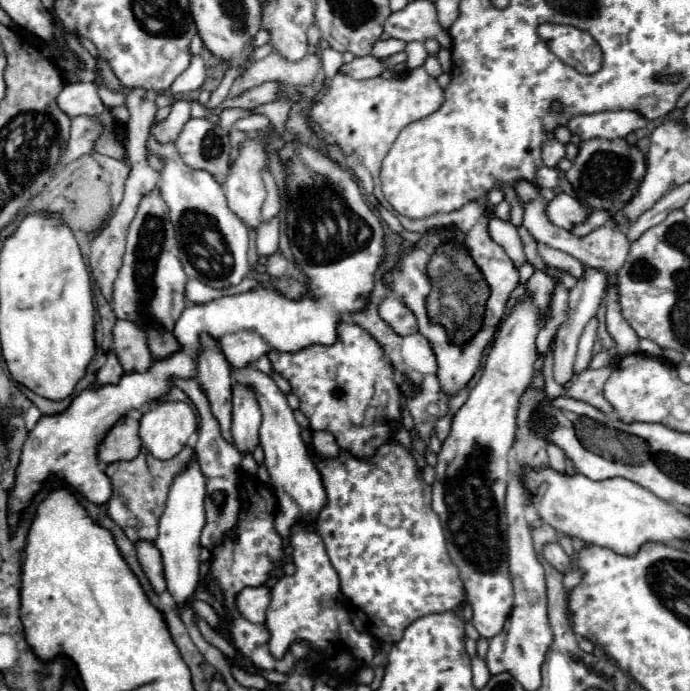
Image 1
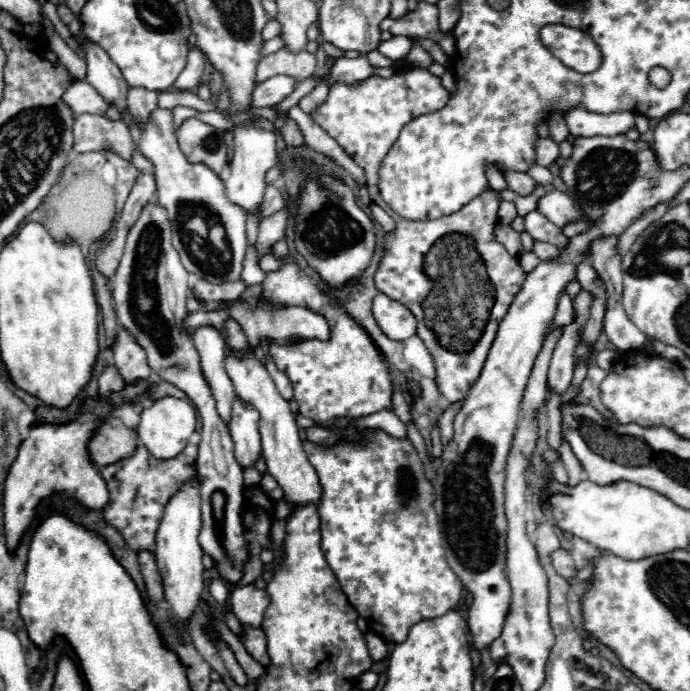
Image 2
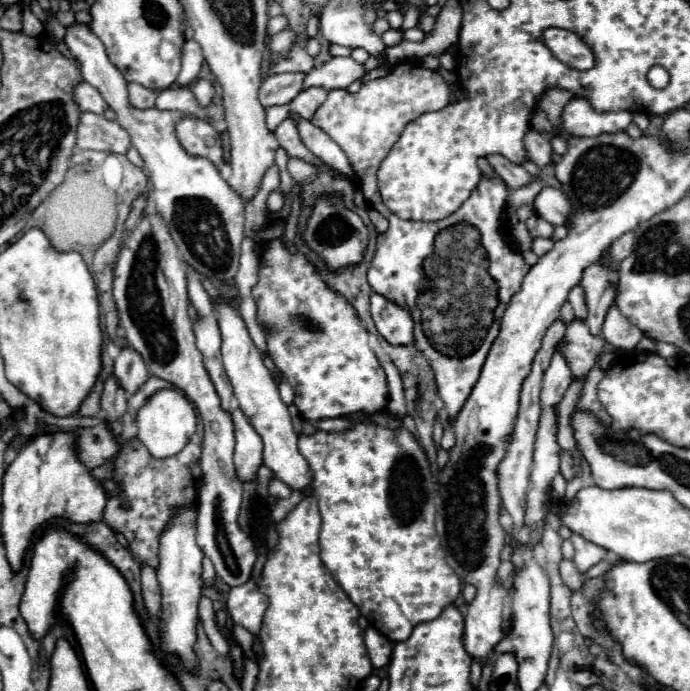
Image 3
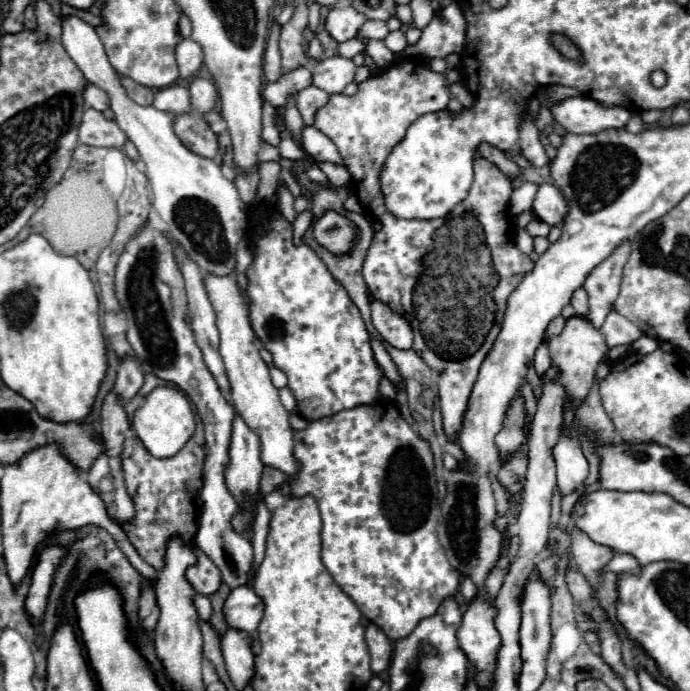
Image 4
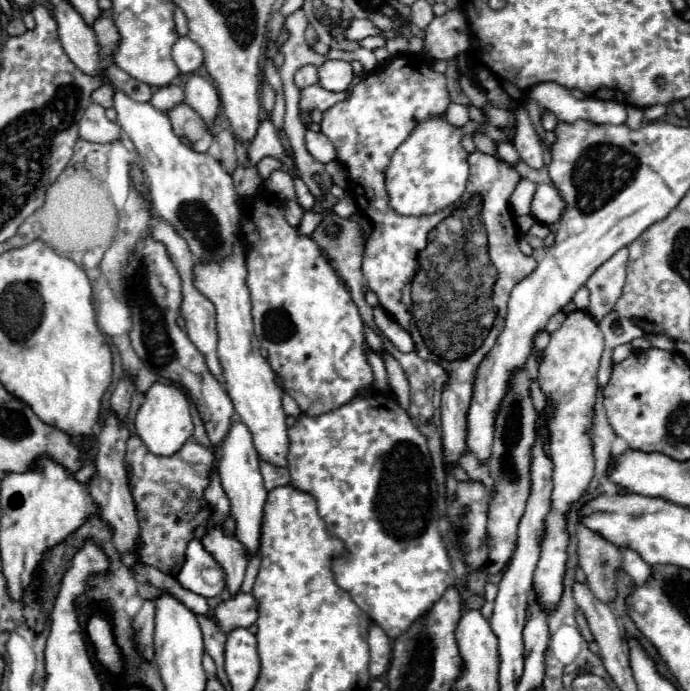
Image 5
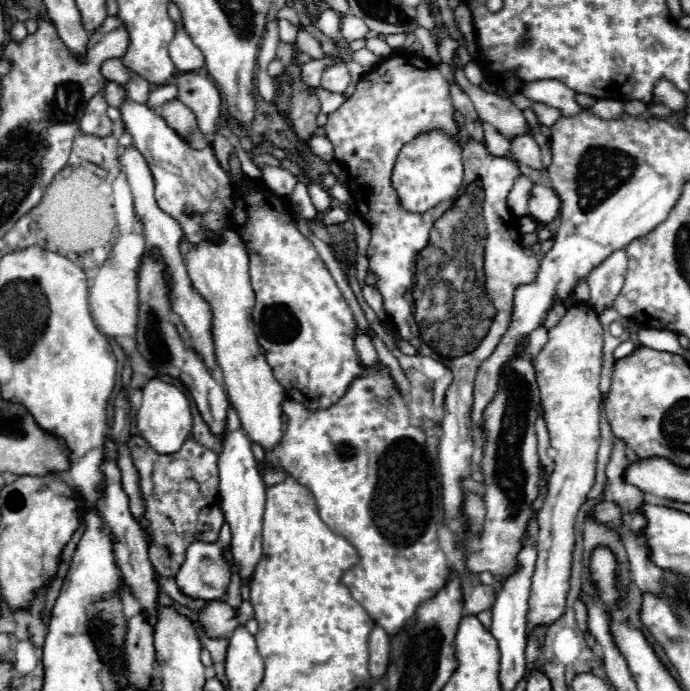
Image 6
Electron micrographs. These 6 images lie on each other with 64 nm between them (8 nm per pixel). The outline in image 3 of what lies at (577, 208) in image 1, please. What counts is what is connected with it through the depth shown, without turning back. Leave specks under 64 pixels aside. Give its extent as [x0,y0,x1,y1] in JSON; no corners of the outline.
[534,188,572,226]

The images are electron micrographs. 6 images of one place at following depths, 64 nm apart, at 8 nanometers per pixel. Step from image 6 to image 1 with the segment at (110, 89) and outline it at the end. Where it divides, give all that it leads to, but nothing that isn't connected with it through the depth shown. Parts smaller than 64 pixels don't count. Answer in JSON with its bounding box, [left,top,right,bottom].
[56,82,104,118]

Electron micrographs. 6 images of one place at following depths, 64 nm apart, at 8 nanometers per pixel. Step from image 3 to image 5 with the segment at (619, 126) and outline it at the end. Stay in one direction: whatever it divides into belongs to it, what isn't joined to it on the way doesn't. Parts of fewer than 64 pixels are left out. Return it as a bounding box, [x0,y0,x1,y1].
[528,82,626,124]

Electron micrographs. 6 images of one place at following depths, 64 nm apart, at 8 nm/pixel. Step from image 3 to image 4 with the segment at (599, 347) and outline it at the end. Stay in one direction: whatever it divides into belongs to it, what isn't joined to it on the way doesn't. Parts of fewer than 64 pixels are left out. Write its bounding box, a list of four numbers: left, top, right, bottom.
[550,316,608,410]

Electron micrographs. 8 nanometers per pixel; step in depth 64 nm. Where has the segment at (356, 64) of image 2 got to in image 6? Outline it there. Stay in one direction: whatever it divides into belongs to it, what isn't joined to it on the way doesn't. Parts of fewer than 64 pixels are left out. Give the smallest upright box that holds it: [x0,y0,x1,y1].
[322,62,350,92]

